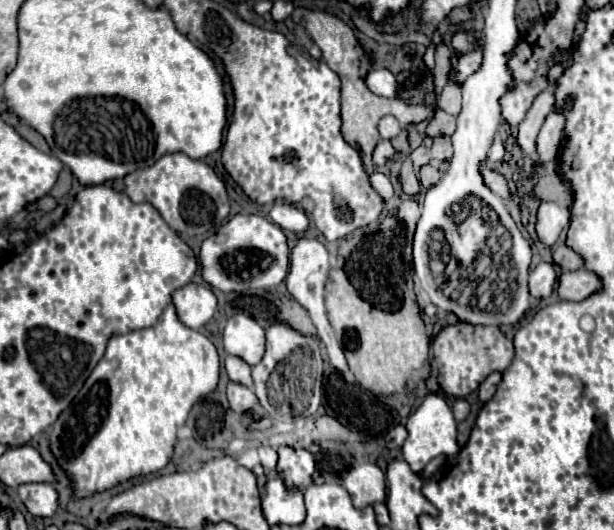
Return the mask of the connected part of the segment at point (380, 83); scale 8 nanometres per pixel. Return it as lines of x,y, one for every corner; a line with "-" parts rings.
378,68
378,70
370,70
366,74
366,86
376,94
376,96
384,96
384,98
396,98
398,96
398,84
396,78
390,70
386,68

